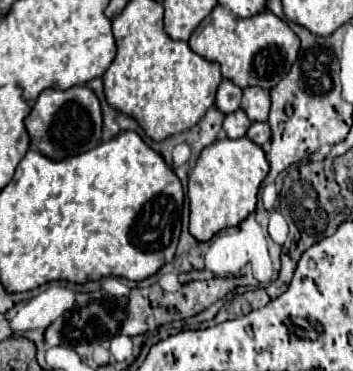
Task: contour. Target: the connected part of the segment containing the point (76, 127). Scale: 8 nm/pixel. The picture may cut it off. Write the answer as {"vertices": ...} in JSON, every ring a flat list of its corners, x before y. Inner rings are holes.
{"vertices":[[75,85,67,91,47,89,43,91,31,113,25,119,25,127,31,139,31,149,43,151,47,159,67,159,67,155,81,155,101,143,101,107,95,93,85,85]]}

